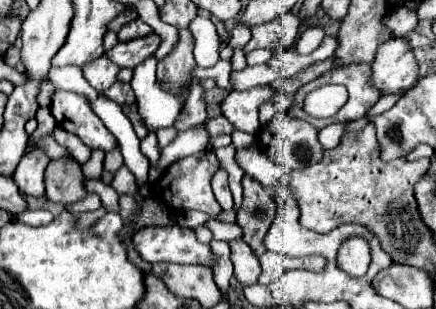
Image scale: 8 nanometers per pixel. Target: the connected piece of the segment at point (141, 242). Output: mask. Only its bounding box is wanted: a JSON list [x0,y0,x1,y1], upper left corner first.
[133,224,215,266]

